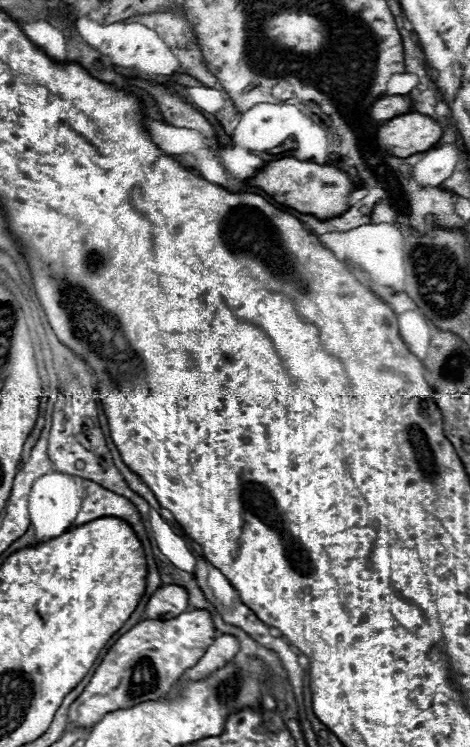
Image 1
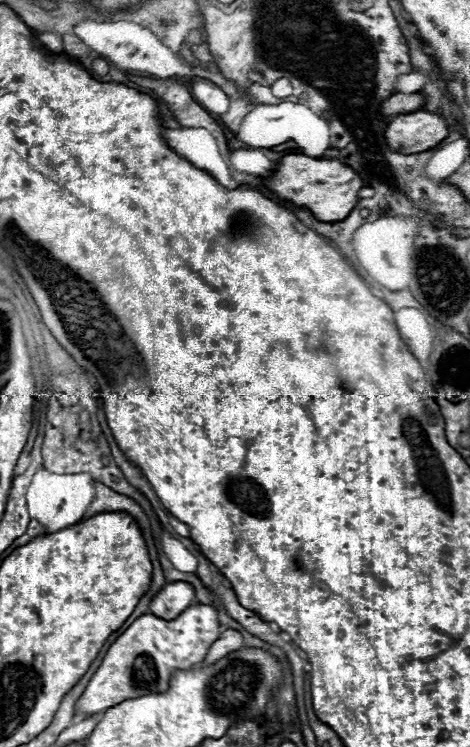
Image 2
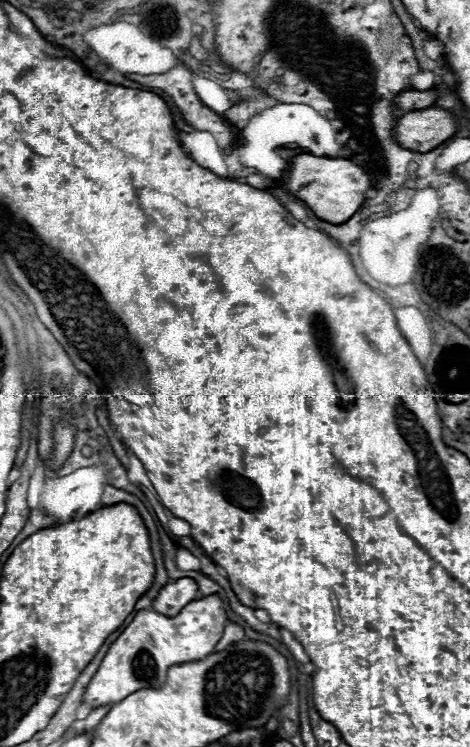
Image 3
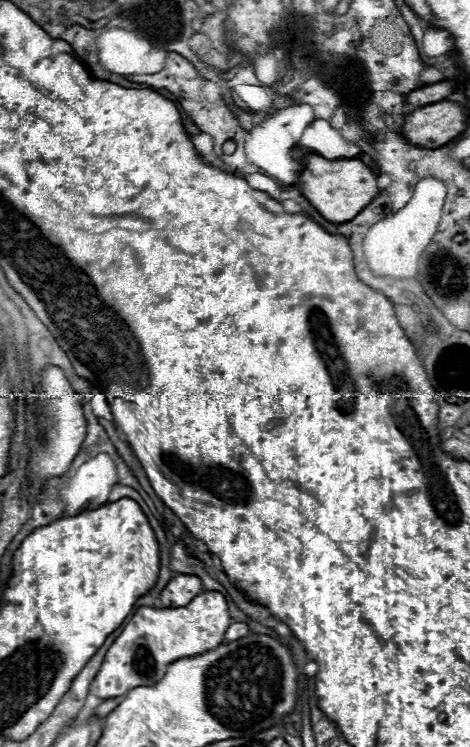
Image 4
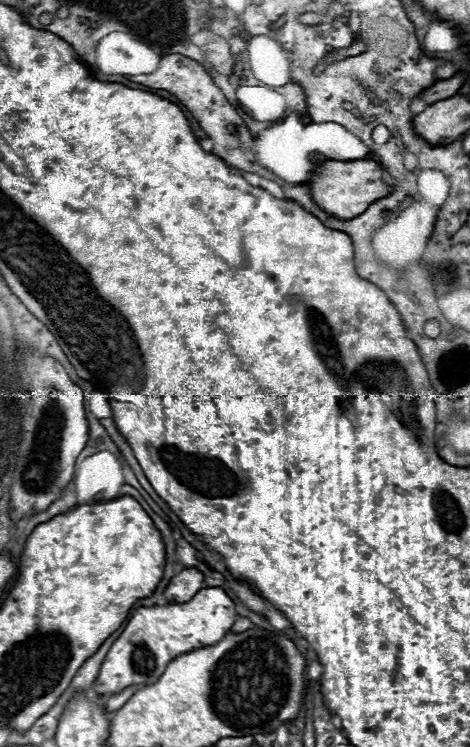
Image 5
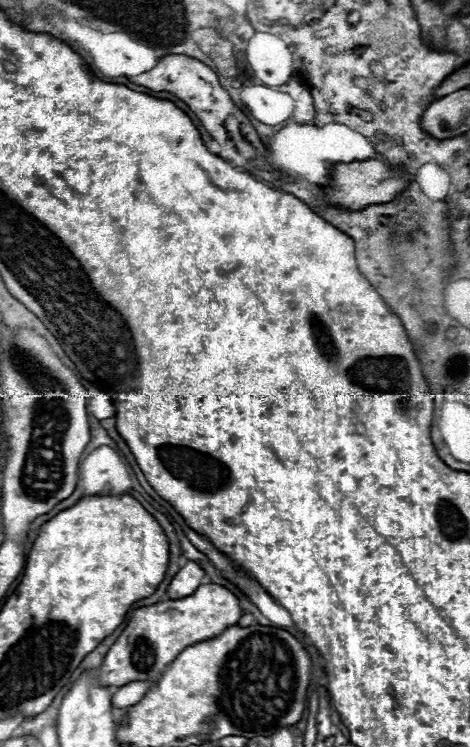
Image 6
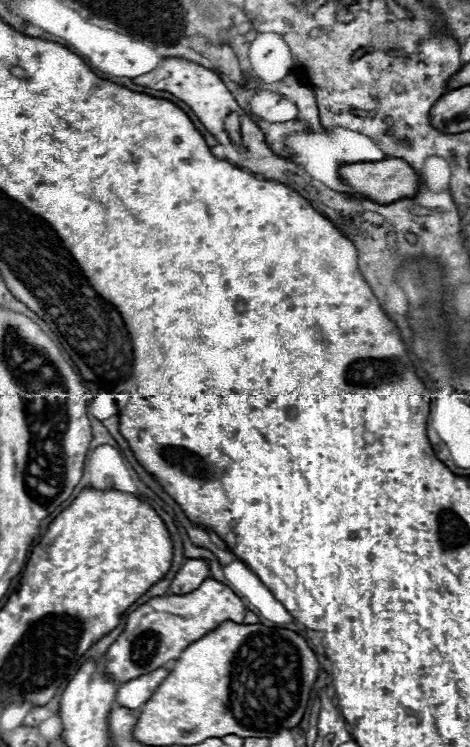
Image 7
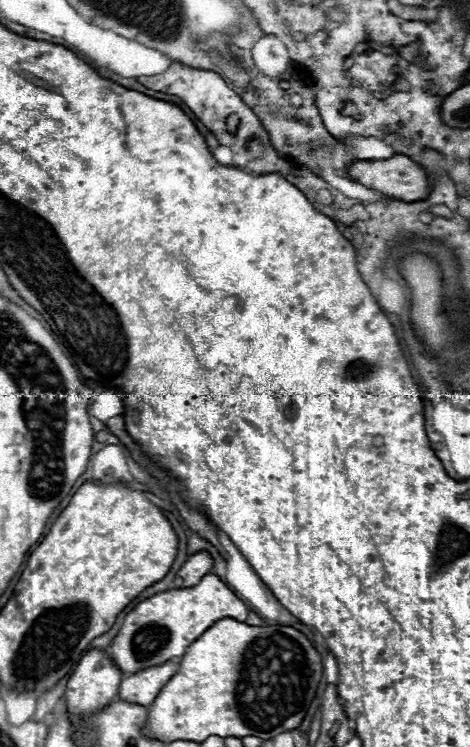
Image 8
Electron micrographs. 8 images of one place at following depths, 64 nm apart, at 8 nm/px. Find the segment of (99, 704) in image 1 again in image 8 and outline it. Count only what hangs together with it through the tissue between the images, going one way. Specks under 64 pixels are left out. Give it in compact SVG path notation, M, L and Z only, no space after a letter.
M206 574L200 584L192 588L174 588L142 600L132 612L126 614L110 652L116 660L116 666L122 672L132 674L184 656L186 648L198 640L214 622L222 618L246 622L248 612L250 608L234 592L230 592L230 588L216 574Z

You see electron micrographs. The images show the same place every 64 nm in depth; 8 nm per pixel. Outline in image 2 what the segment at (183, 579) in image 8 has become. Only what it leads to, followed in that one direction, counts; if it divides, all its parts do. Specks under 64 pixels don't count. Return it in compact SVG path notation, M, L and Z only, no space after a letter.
M172 582L166 584L150 602L150 612L164 618L174 620L184 608L188 608L194 600L194 586L190 582Z

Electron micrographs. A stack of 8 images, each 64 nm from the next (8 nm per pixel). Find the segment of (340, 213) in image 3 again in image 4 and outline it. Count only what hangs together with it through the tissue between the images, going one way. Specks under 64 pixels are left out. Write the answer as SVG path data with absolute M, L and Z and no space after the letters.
M306 156L300 178L294 182L296 188L304 192L304 198L326 218L336 224L344 220L352 220L352 216L360 214L378 194L380 188L376 184L376 174L362 160L326 160L322 156Z

